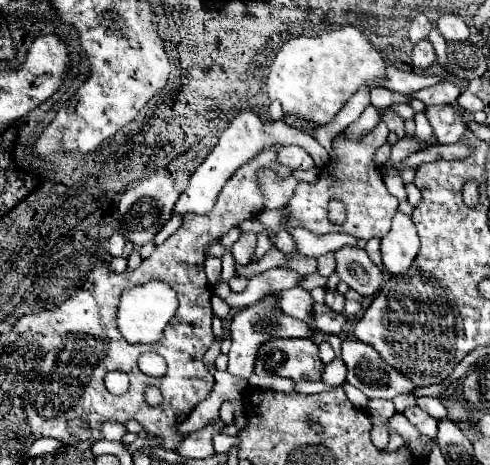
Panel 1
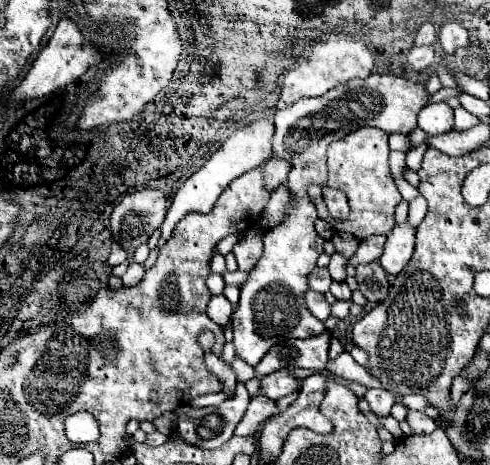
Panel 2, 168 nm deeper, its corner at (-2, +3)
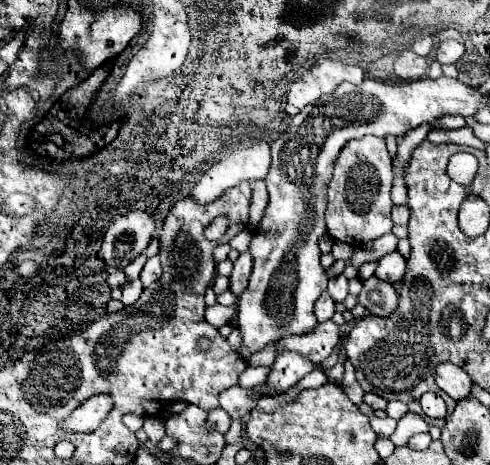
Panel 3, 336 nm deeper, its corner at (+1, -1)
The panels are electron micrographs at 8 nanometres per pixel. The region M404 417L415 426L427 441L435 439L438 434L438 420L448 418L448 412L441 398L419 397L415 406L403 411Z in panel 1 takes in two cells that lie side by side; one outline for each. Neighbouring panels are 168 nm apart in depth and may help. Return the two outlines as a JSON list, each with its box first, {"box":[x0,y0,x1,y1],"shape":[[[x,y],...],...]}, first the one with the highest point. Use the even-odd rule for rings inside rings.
[{"box":[416,397,448,419],"shape":[[[419,397],[416,401],[416,405],[419,406],[420,409],[429,413],[431,417],[434,419],[446,419],[448,418],[448,412],[445,409],[445,406],[442,404],[441,398],[435,397]]]},{"box":[403,404,438,441],"shape":[[[416,404],[413,407],[405,409],[403,415],[418,429],[418,431],[420,431],[420,433],[422,433],[422,436],[426,436],[427,441],[437,437],[438,419],[431,417],[429,413],[420,409]]]}]

